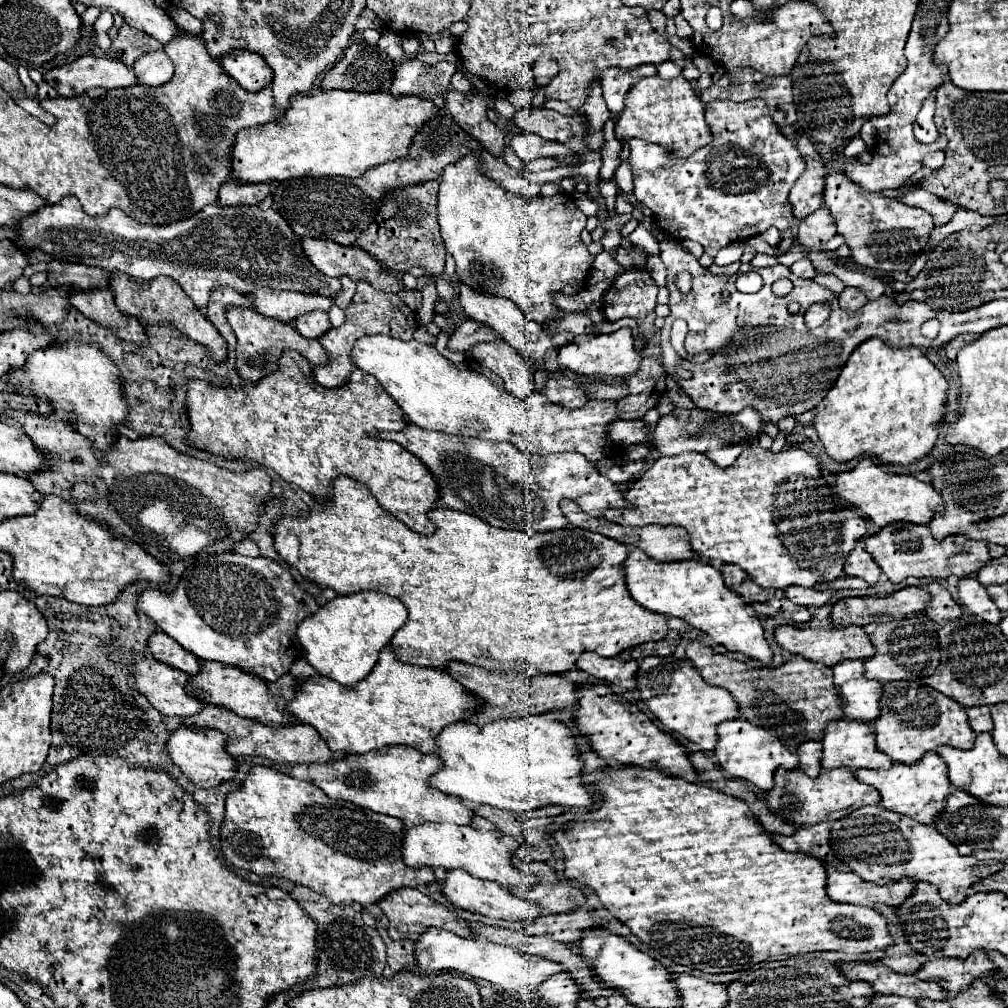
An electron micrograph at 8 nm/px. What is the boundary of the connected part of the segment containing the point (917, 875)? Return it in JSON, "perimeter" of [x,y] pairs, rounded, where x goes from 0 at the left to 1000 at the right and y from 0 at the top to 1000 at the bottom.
{"perimeter":[[[854,800],[842,810],[824,815],[824,835],[830,853],[842,859],[844,865],[866,877],[880,873],[916,873],[932,881],[936,893],[949,897],[959,891],[959,881],[981,867],[995,861],[993,855],[973,855],[969,851],[953,849],[949,841],[920,817],[912,817],[900,810],[880,806],[874,800]]]}

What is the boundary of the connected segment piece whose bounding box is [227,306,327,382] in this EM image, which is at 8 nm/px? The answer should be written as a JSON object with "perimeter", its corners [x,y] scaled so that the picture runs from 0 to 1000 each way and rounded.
{"perimeter":[[[225,304],[225,317],[227,317],[227,321],[229,321],[229,325],[235,333],[235,345],[233,345],[233,349],[235,349],[235,371],[243,379],[255,379],[261,373],[269,371],[275,365],[275,357],[277,357],[277,353],[283,345],[295,347],[311,363],[324,359],[324,351],[318,345],[318,341],[314,337],[307,337],[307,335],[299,333],[289,321],[273,319],[265,313],[257,313],[249,306],[233,306],[233,304]]]}

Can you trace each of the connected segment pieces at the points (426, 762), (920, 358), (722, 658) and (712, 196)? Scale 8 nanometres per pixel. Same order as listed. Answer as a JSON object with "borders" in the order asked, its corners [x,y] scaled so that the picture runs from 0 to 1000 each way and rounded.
{"borders":[[[[384,740],[364,748],[350,748],[322,758],[307,758],[309,778],[316,780],[326,792],[344,794],[358,802],[396,812],[402,819],[420,815],[467,817],[469,804],[461,802],[453,790],[426,782],[424,774],[438,762],[430,748],[418,748],[408,740]]],[[[862,335],[852,341],[826,385],[820,389],[816,399],[811,403],[811,413],[807,415],[807,425],[813,431],[820,450],[830,458],[840,458],[852,452],[870,452],[878,460],[904,460],[922,450],[930,437],[930,421],[936,419],[939,399],[939,377],[930,367],[930,363],[910,345],[886,345],[872,335]]],[[[693,635],[682,639],[682,653],[695,667],[701,679],[717,681],[729,690],[733,698],[733,708],[745,718],[763,722],[771,732],[783,738],[793,738],[797,734],[814,734],[820,714],[836,712],[834,696],[826,679],[826,667],[822,661],[801,655],[797,651],[785,651],[775,661],[733,665],[733,657],[721,653],[719,649],[707,647]]],[[[709,99],[701,103],[701,121],[707,131],[707,141],[693,147],[682,157],[674,157],[668,151],[660,149],[654,143],[640,141],[636,137],[622,139],[626,147],[624,163],[628,171],[628,192],[638,200],[652,216],[652,222],[672,238],[689,238],[693,240],[703,254],[709,254],[711,248],[723,240],[745,236],[761,226],[769,224],[773,230],[779,230],[787,216],[785,202],[781,198],[785,183],[795,175],[799,161],[785,137],[777,135],[771,123],[761,111],[757,99],[725,101]]]]}

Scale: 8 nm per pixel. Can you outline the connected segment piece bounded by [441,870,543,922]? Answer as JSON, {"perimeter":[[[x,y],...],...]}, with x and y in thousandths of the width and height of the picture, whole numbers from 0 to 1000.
{"perimeter":[[[443,863],[438,885],[441,887],[441,891],[443,891],[449,899],[459,901],[459,903],[467,903],[467,905],[475,905],[475,907],[481,907],[481,909],[487,909],[487,911],[529,915],[531,911],[535,911],[535,909],[539,907],[537,901],[535,901],[531,895],[513,891],[513,889],[509,889],[503,881],[499,881],[499,879],[491,877],[491,875],[483,875],[483,873],[471,871],[471,869],[467,869],[465,865],[459,865],[459,863]]]}

